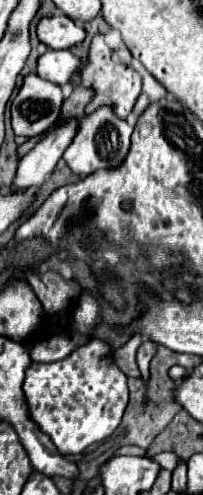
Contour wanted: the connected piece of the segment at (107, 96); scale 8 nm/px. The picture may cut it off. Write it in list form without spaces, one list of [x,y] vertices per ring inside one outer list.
[[[94,35],[92,37],[88,61],[80,67],[78,77],[80,77],[82,83],[86,83],[86,87],[90,87],[94,91],[94,97],[86,105],[86,113],[96,111],[100,105],[110,105],[110,107],[114,107],[114,113],[120,119],[126,119],[128,113],[132,111],[138,95],[140,95],[140,89],[142,89],[142,77],[140,77],[140,73],[136,69],[132,69],[132,67],[128,67],[128,65],[118,63],[118,61],[112,59],[112,51],[104,43],[104,35]]]

